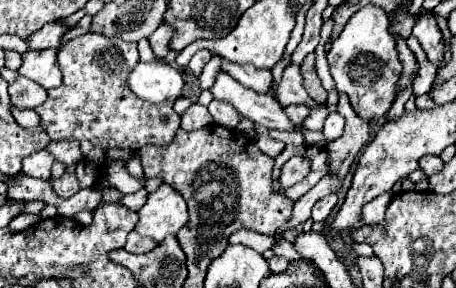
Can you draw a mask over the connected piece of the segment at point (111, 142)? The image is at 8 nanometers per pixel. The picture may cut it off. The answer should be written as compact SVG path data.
M86 33L82 37L70 39L66 45L58 49L58 65L64 75L62 85L48 91L48 99L44 105L38 105L34 111L40 115L40 125L48 131L50 139L78 139L82 147L84 159L96 161L98 169L104 169L116 161L128 161L134 151L144 145L168 145L172 143L178 127L180 115L172 109L172 101L164 101L162 105L152 105L140 97L136 97L126 81L132 67L138 63L136 43L120 41L120 37L104 37L100 33Z

